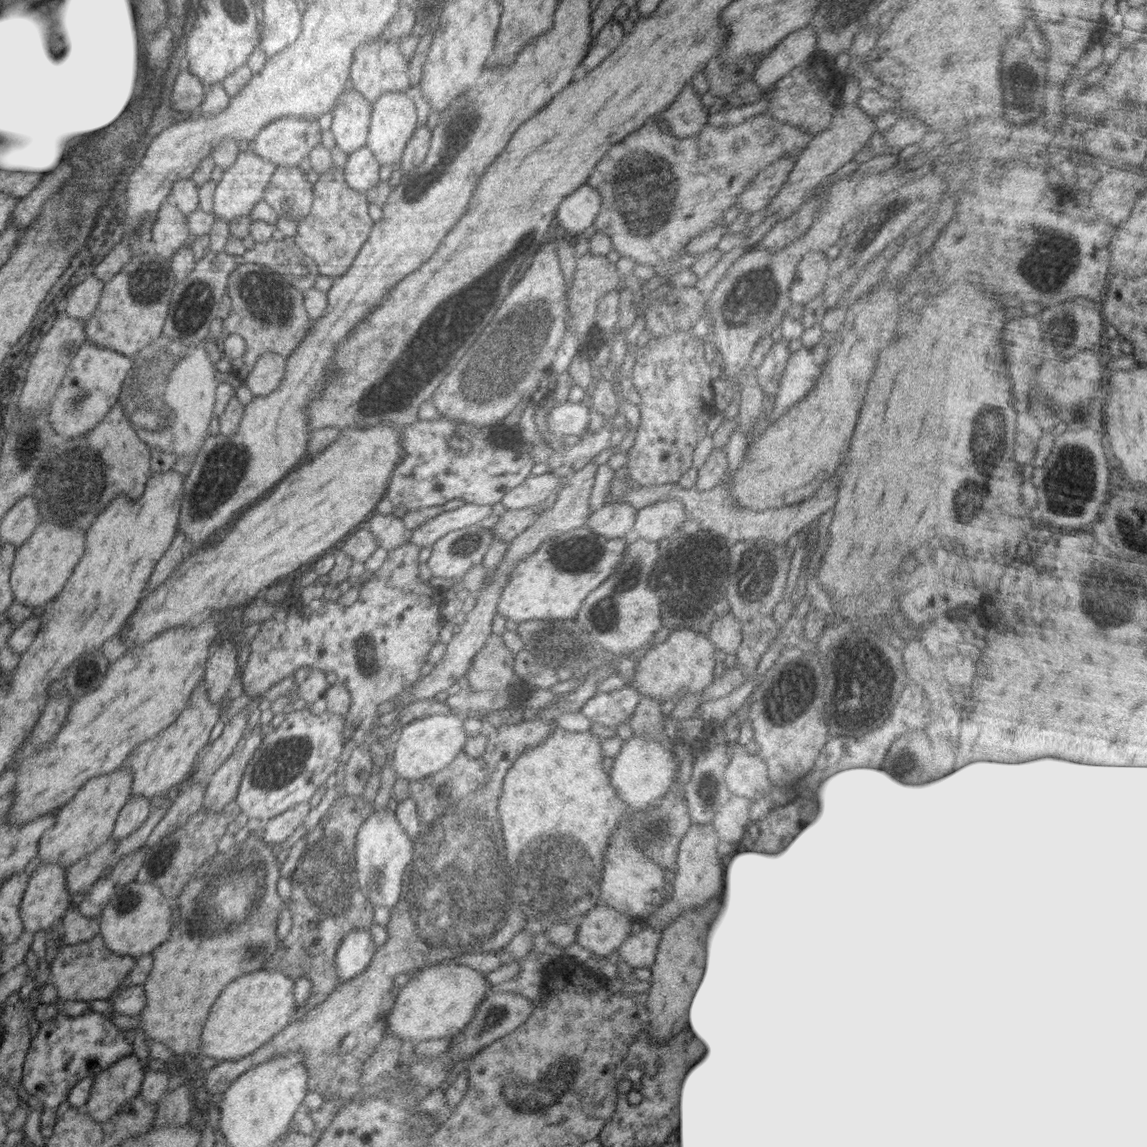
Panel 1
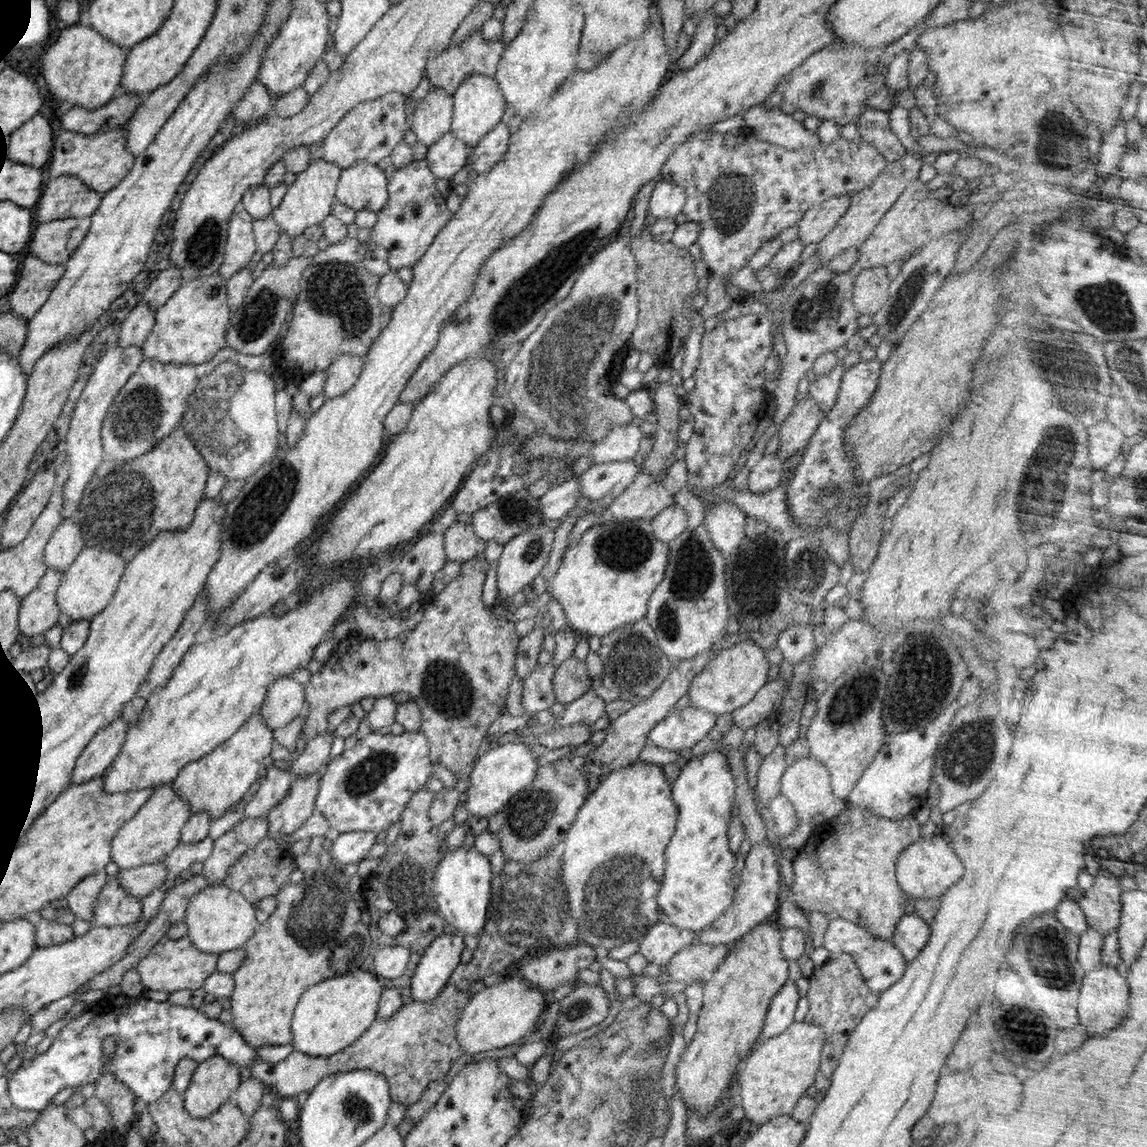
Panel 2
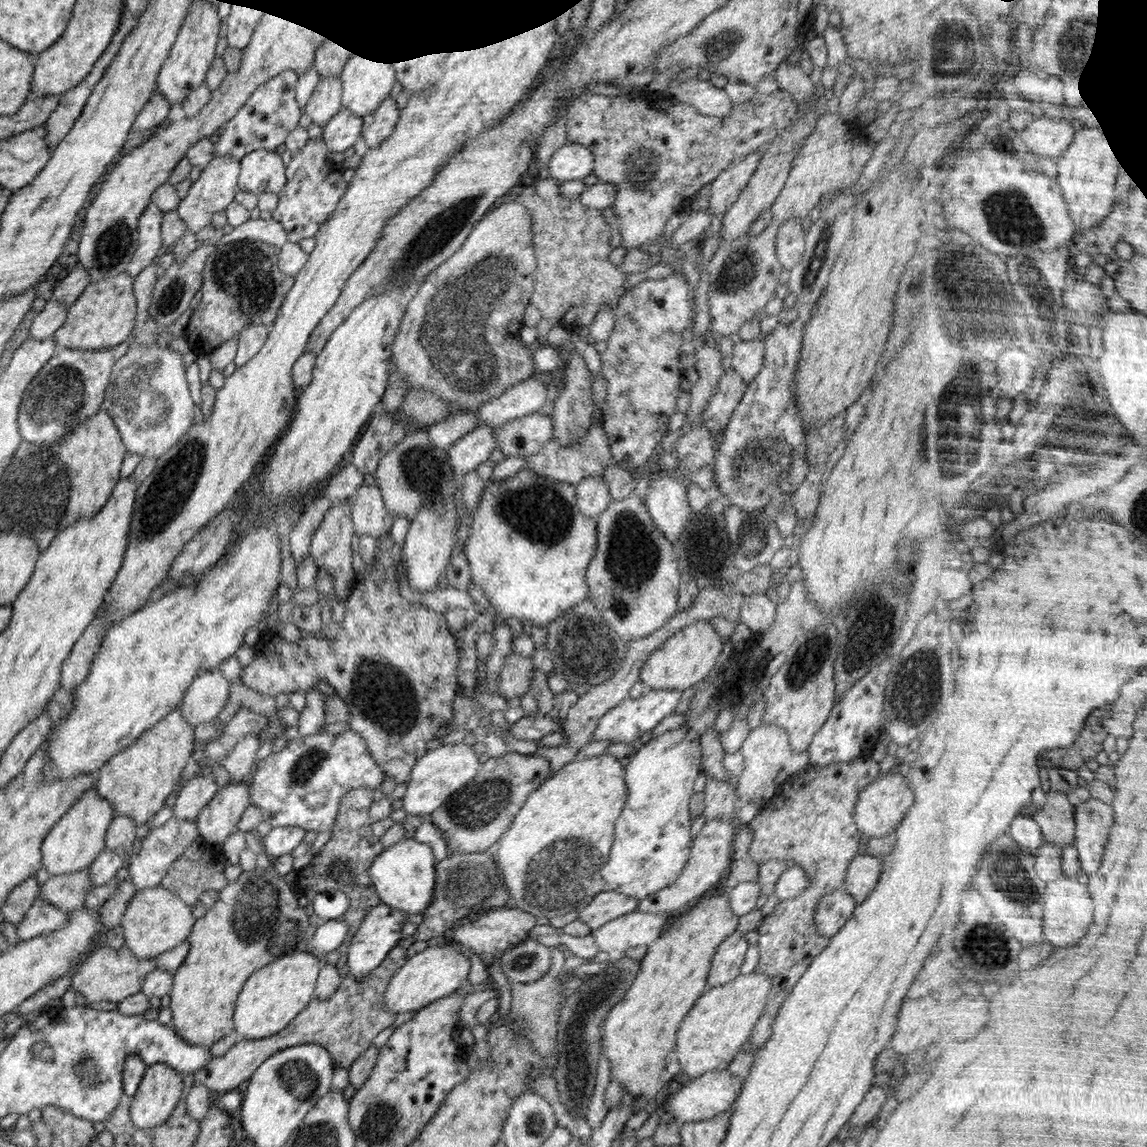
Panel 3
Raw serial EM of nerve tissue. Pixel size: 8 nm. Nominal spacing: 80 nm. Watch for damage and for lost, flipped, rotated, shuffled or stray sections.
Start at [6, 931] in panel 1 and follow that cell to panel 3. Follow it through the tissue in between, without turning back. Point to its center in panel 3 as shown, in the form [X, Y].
[15, 909]

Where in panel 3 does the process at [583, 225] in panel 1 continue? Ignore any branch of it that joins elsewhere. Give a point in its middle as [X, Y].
[573, 162]

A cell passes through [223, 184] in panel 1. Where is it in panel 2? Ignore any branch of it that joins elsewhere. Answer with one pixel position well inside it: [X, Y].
[308, 201]

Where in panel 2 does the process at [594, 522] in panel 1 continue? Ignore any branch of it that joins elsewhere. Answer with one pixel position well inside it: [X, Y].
[668, 525]

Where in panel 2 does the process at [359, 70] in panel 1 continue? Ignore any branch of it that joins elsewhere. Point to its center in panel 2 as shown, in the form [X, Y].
[476, 56]

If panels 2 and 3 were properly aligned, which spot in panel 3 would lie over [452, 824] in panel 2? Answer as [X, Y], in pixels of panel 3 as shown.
[391, 816]

